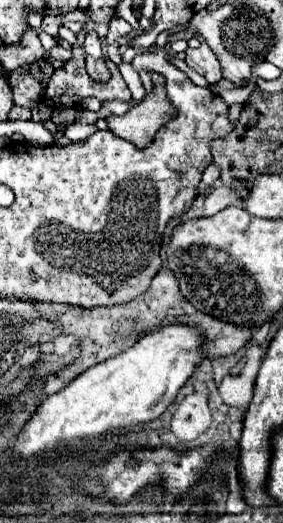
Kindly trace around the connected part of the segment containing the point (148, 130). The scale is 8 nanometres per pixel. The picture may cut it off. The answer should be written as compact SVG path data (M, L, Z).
M161 77L161 81L155 81L155 91L145 95L143 101L135 103L125 115L109 115L105 117L105 121L111 133L143 149L153 141L159 127L173 119L175 113L177 111L165 97Z

